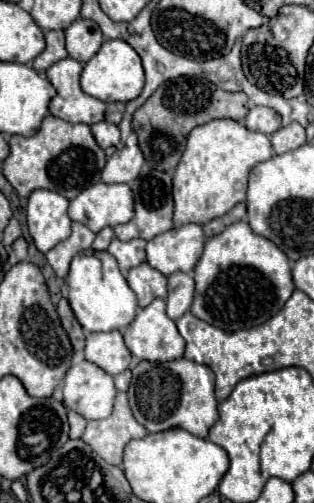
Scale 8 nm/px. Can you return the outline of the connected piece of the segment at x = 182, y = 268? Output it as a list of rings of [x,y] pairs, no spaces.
[[[200,224],[172,228],[154,236],[146,244],[146,260],[164,276],[172,272],[192,272],[202,254],[204,240]]]

